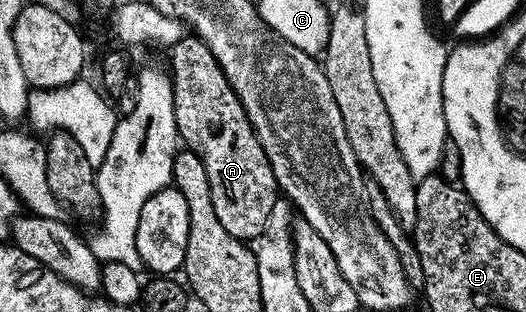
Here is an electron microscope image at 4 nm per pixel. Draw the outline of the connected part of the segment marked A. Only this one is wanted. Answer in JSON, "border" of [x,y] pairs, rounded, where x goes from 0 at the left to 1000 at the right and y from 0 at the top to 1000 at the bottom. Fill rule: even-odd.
{"border":[[[352,109],[337,141],[327,144],[323,176],[327,176],[323,247],[329,276],[331,378],[337,391],[340,446],[354,465],[356,484],[375,487],[384,506],[384,532],[392,532],[392,571],[399,571],[399,628],[407,635],[407,686],[414,686],[414,712],[422,712],[422,724],[430,724],[430,737],[437,737],[437,750],[445,750],[445,763],[466,776],[485,772],[487,760],[498,750],[498,737],[506,724],[506,699],[513,699],[513,673],[521,673],[521,647],[529,635],[521,545],[506,506],[506,481],[498,481],[498,455],[490,455],[490,429],[483,417],[483,404],[475,391],[475,378],[468,365],[460,327],[452,314],[452,301],[445,301],[445,288],[430,250],[430,237],[422,237],[422,212],[414,212],[414,186],[407,186],[407,173],[399,173],[399,147],[392,147],[392,135],[384,135],[378,115],[371,109]]]}

